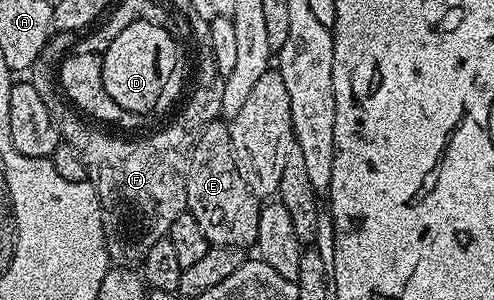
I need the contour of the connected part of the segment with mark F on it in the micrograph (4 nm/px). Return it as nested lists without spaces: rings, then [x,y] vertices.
[[[57,30],[50,34],[47,44],[43,44],[43,52],[35,56],[35,64],[28,71],[27,81],[35,88],[35,92],[39,92],[43,104],[47,104],[49,119],[60,141],[78,153],[88,174],[88,181],[93,183],[99,196],[110,263],[117,268],[133,268],[144,263],[147,252],[151,252],[153,245],[169,233],[169,196],[173,186],[173,164],[177,164],[177,144],[181,142],[181,146],[191,148],[193,142],[187,142],[187,132],[177,132],[168,125],[161,131],[153,132],[151,140],[145,140],[141,136],[116,138],[113,135],[116,133],[106,132],[86,121],[55,89],[61,62],[74,46],[74,31]]]

